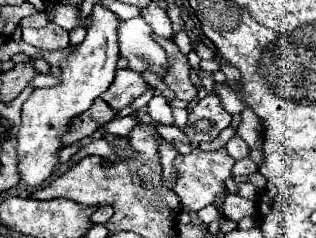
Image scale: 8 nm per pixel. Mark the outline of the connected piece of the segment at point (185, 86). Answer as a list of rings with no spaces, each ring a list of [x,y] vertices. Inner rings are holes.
[[[155,36],[155,40],[167,50],[167,56],[169,56],[169,62],[171,62],[171,70],[165,76],[163,82],[175,92],[175,96],[195,98],[195,90],[197,88],[189,80],[187,56],[177,48],[177,44],[173,40],[165,40],[165,38],[159,38],[159,36]]]

